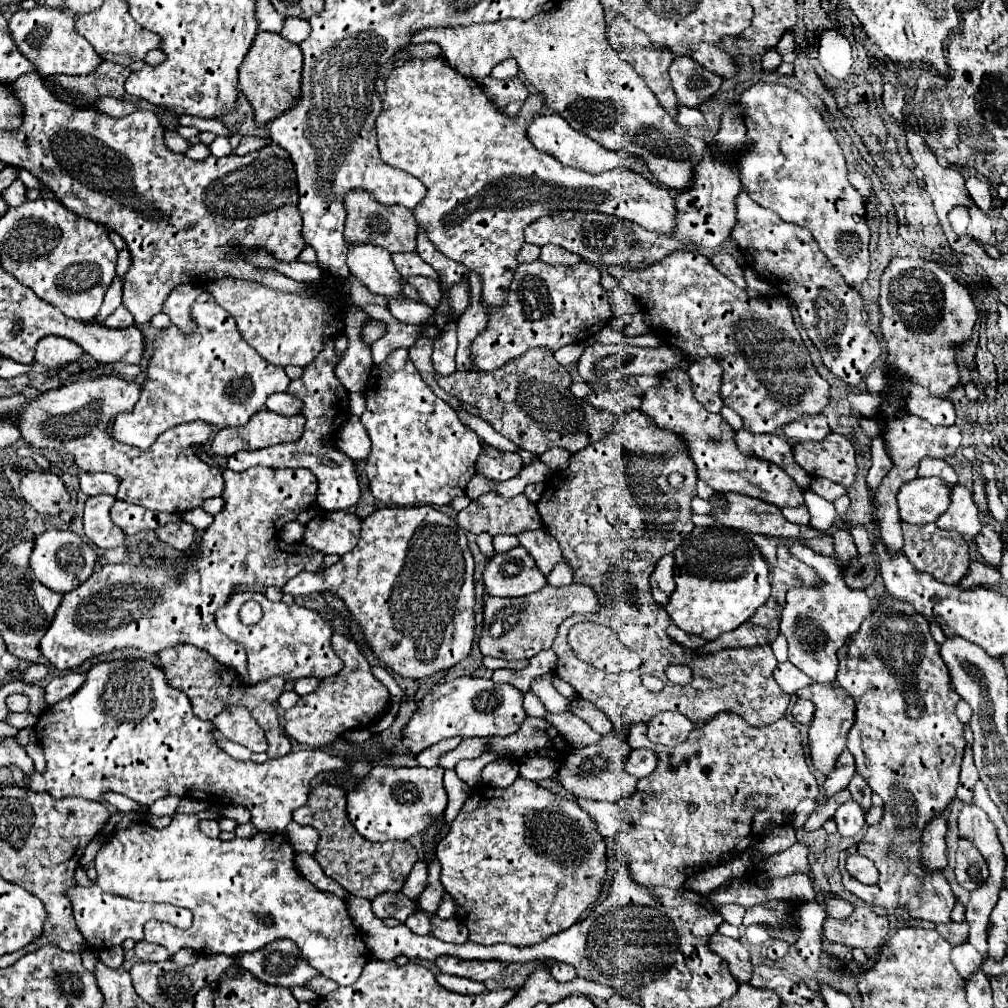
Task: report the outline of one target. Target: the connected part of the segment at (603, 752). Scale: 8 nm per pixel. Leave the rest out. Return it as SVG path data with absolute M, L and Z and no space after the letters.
M611 730L597 744L591 744L591 746L571 752L563 760L563 764L557 772L557 778L559 778L561 786L575 798L617 802L621 798L631 796L635 792L635 784L637 784L637 778L627 774L627 770L625 770L625 760L629 756L629 752L631 752L631 748L627 744L627 732Z

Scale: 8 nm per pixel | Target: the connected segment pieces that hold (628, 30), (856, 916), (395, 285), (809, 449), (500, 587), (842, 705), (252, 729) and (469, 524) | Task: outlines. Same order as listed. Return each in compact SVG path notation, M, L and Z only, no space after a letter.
M615 16L613 24L607 28L607 40L609 40L611 48L613 48L625 62L629 62L629 64L635 68L635 72L649 84L649 88L655 92L655 96L659 98L659 102L661 102L661 106L667 110L667 114L669 114L673 120L677 120L677 106L679 106L679 102L677 102L677 98L675 98L675 92L673 92L673 88L671 88L671 78L669 78L669 66L671 66L671 62L673 62L673 56L671 56L667 50L655 48L655 46L649 42L649 38L647 38L641 30L637 30L635 26L629 24L629 20L627 20L625 16Z
M857 906L847 918L825 918L821 936L831 944L841 944L849 950L861 948L873 958L885 944L889 928L891 924L885 914L877 914L869 906Z
M349 244L347 266L349 272L373 294L401 294L401 276L395 270L387 250L373 244Z
M829 434L821 442L801 442L795 460L811 476L823 476L845 488L853 484L857 470L855 448L841 434Z
M523 546L505 554L495 554L483 570L483 582L487 592L495 596L527 596L547 584Z
M811 684L805 688L805 696L815 704L815 716L809 726L809 748L813 767L828 776L835 768L839 754L847 746L847 732L855 722L855 702L843 688L827 688L823 684Z
M233 706L229 710L223 710L219 718L213 720L215 728L231 742L237 742L251 752L265 752L267 750L267 740L263 736L263 730L259 724L251 718L247 708L243 706Z
M495 490L479 496L477 500L471 500L471 504L461 510L457 514L457 524L471 532L471 534L491 534L491 536L497 536L497 534L521 534L525 530L535 530L541 526L539 522L539 514L537 514L537 506L527 500L525 494L517 494L513 498L503 498L501 494L497 494Z

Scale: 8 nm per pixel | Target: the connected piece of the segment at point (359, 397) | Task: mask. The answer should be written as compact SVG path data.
M349 394L349 410L355 416L361 416L365 410L365 398L363 394Z

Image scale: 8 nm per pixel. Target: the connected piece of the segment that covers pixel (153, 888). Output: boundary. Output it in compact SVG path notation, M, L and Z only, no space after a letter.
M175 814L171 824L161 830L151 828L147 822L135 822L129 828L117 830L95 856L97 884L105 892L141 902L169 902L173 906L191 910L193 926L189 930L149 920L145 924L145 940L165 946L169 954L175 954L181 948L193 948L199 954L239 956L261 950L269 942L289 938L299 946L303 958L307 958L307 962L323 976L341 986L353 984L369 960L363 936L351 922L343 900L317 890L295 870L295 850L287 838L283 838L283 834L257 832L251 838L233 838L225 842L205 836L199 830L199 822L201 820L195 814Z

